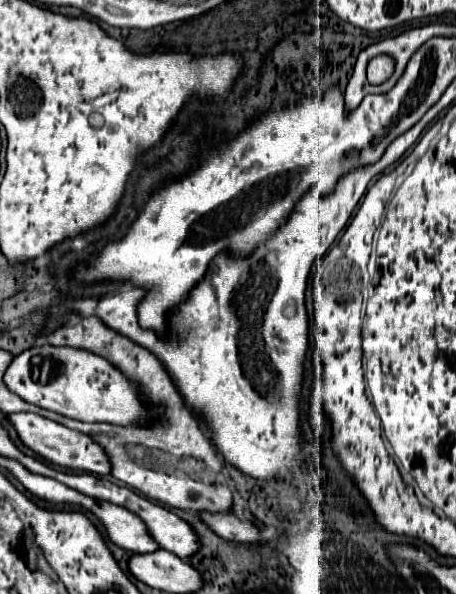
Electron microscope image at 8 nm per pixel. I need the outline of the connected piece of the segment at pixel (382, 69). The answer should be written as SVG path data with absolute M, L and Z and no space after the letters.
M376 55L368 63L368 81L372 85L380 85L386 79L390 79L392 71L394 71L394 59L390 55Z

